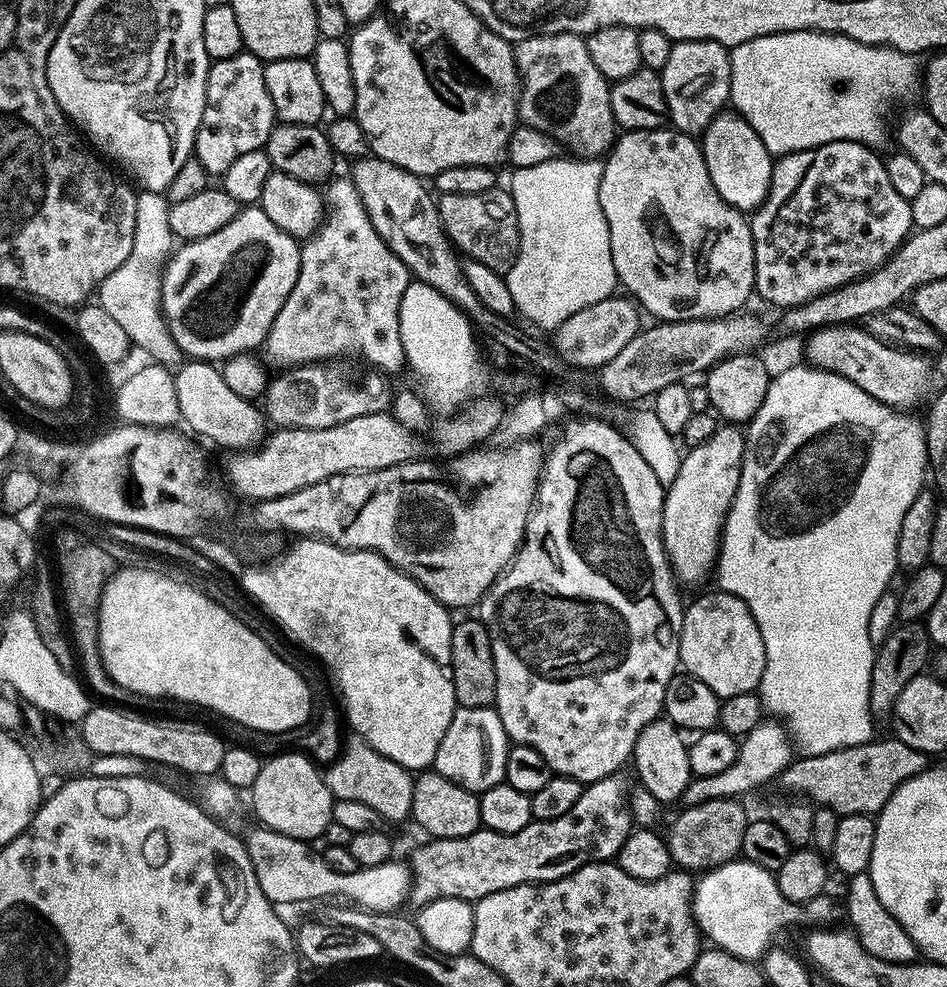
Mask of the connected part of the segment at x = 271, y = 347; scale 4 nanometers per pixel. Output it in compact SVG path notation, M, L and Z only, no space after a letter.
M351 178L327 181L322 192L326 215L320 227L300 244L300 269L298 282L290 290L290 298L282 302L278 318L274 318L272 329L262 345L262 360L265 365L273 364L276 370L295 368L297 364L319 364L344 358L347 352L361 356L365 365L385 374L404 372L402 334L398 330L398 310L402 306L402 294L410 283L410 273L402 259L374 230L367 210L363 208L358 190Z

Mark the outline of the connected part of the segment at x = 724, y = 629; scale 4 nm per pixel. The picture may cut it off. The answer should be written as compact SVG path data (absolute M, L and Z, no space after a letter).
M713 590L700 596L684 609L680 631L680 668L687 675L706 682L721 701L731 696L756 692L766 666L766 646L750 606L734 594Z

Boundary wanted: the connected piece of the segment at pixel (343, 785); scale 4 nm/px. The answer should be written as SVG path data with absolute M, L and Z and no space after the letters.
M349 735L340 749L340 757L333 764L327 765L322 775L330 794L336 800L363 802L365 806L370 806L370 810L374 810L381 821L407 821L412 815L413 773L398 766L398 762L390 762L390 758L378 754L378 750L371 748L361 736Z

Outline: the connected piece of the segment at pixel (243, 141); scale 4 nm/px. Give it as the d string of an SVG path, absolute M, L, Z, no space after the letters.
M247 50L234 54L234 58L213 60L208 65L206 102L202 110L202 122L198 126L198 134L196 135L194 159L202 162L209 177L223 177L224 172L230 170L230 165L242 154L250 154L250 150L264 148L273 128L278 123L274 102L270 102L270 90L266 90L264 65L265 61L258 59L254 53Z

